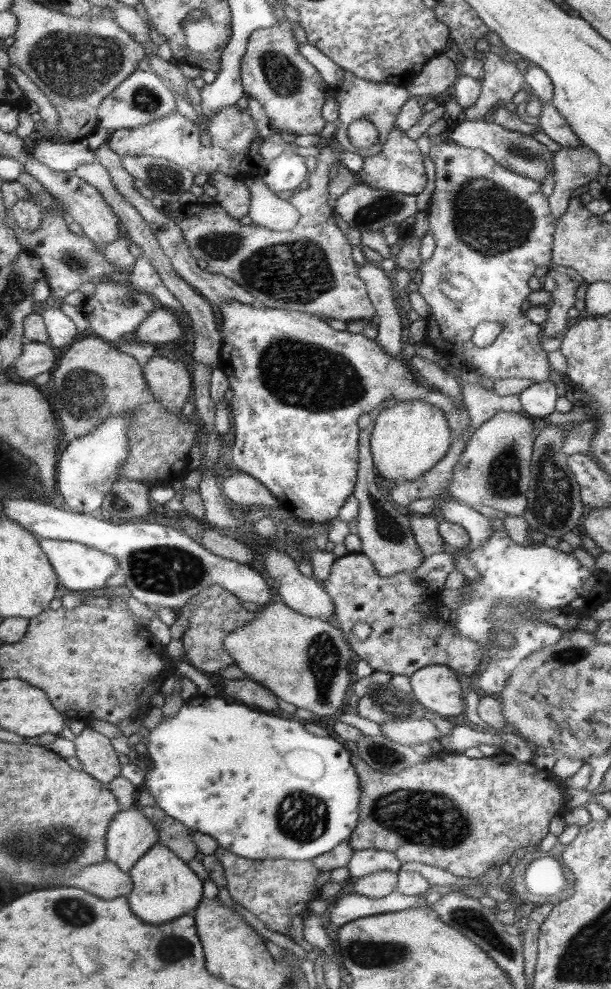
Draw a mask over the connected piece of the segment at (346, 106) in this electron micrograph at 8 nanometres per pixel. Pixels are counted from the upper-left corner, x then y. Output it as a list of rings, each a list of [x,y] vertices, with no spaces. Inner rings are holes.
[[[345,71],[344,81],[337,88],[337,101],[339,104],[337,130],[331,137],[332,140],[336,140],[340,143],[340,146],[348,152],[355,152],[362,157],[369,157],[378,154],[382,150],[382,144],[386,142],[388,135],[392,131],[392,128],[396,125],[398,113],[401,106],[410,99],[412,96],[408,94],[408,89],[402,85],[395,85],[389,82],[372,82],[358,78],[354,73]],[[366,117],[370,120],[374,127],[377,129],[379,138],[377,144],[368,148],[355,147],[352,141],[348,138],[347,129],[354,120]]]

